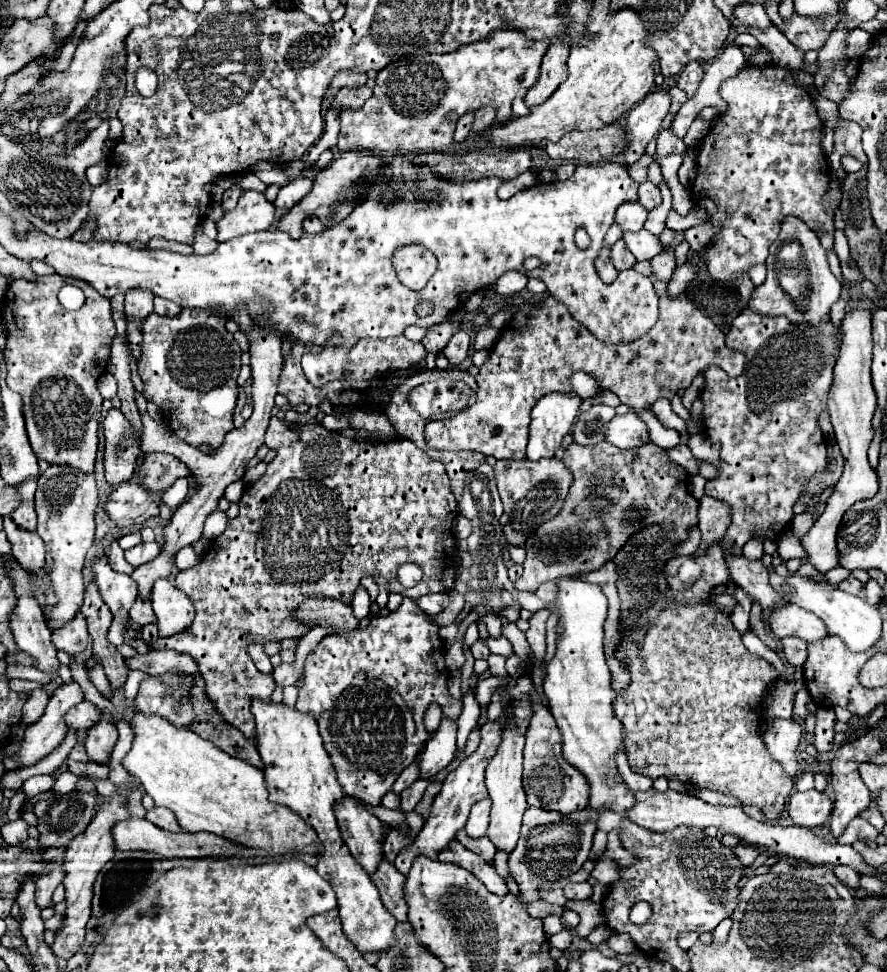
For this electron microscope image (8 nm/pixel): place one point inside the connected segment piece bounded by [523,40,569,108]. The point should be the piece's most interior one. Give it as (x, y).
(554, 66)

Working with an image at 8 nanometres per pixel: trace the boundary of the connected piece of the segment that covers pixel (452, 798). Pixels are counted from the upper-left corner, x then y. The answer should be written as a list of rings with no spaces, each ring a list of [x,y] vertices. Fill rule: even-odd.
[[[489,722],[489,724],[483,724],[479,732],[481,732],[481,744],[479,744],[479,748],[477,748],[469,758],[465,758],[465,760],[457,766],[457,770],[449,772],[449,776],[447,776],[445,782],[443,782],[441,792],[439,792],[439,794],[435,796],[435,800],[433,800],[431,814],[429,814],[429,818],[425,820],[423,830],[417,834],[417,838],[413,840],[411,846],[403,848],[403,850],[397,854],[395,866],[397,866],[397,870],[399,870],[401,874],[407,874],[407,870],[411,868],[411,862],[413,862],[415,854],[425,854],[425,856],[429,856],[429,858],[435,860],[437,854],[439,854],[443,848],[449,846],[449,842],[455,838],[455,834],[457,834],[459,830],[463,830],[463,826],[465,826],[465,822],[467,822],[467,816],[469,816],[469,810],[473,808],[473,804],[477,804],[477,802],[488,796],[483,778],[485,778],[487,764],[489,764],[489,760],[495,756],[495,750],[497,750],[497,746],[499,746],[499,742],[501,742],[501,728],[499,728],[499,722]]]

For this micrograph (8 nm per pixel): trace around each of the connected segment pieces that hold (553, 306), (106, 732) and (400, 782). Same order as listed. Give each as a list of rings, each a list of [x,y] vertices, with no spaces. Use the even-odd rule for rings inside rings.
[[[637,262],[635,270],[643,270],[643,266],[657,294],[661,294],[661,310],[657,324],[631,344],[599,342],[551,296],[545,296],[539,308],[533,306],[533,298],[519,296],[511,300],[517,312],[477,374],[477,402],[457,416],[429,422],[425,426],[427,444],[437,450],[475,450],[485,456],[495,456],[497,460],[525,458],[525,450],[519,450],[519,444],[527,444],[531,408],[551,390],[573,392],[569,374],[575,370],[595,374],[601,388],[615,392],[619,400],[631,408],[649,408],[659,398],[673,398],[709,364],[723,368],[729,376],[739,376],[745,368],[745,356],[725,346],[721,328],[699,312],[683,294],[667,298],[667,282],[659,282],[653,276],[649,262]]]
[[[101,718],[97,726],[93,726],[87,734],[85,750],[91,762],[97,764],[107,764],[113,752],[113,746],[117,742],[117,728],[111,718]]]
[[[413,762],[413,764],[407,766],[407,768],[401,772],[401,776],[395,780],[395,784],[393,784],[393,792],[401,794],[401,792],[403,792],[405,788],[409,788],[417,778],[419,778],[419,768],[417,768],[415,762]]]

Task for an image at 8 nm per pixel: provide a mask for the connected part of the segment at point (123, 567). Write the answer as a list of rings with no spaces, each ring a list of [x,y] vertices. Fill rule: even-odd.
[[[113,540],[111,542],[111,546],[109,546],[109,554],[107,554],[107,562],[109,562],[109,566],[113,568],[113,570],[117,570],[117,572],[125,572],[125,574],[131,574],[135,568],[123,558],[123,550],[121,550],[121,546],[117,544],[117,540]]]

